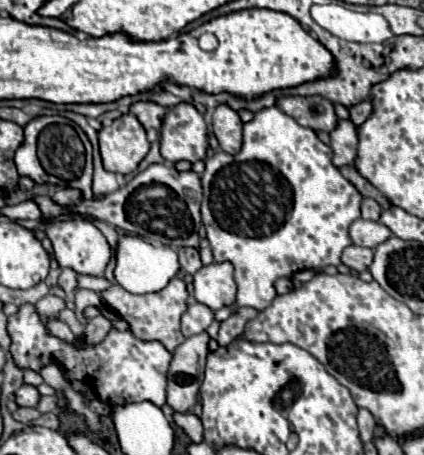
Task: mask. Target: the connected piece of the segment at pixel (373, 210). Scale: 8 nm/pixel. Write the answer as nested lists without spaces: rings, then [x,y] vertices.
[[[372,198],[362,200],[362,218],[378,220],[380,214],[382,214],[382,208],[380,208],[380,204],[376,200],[372,200]]]

